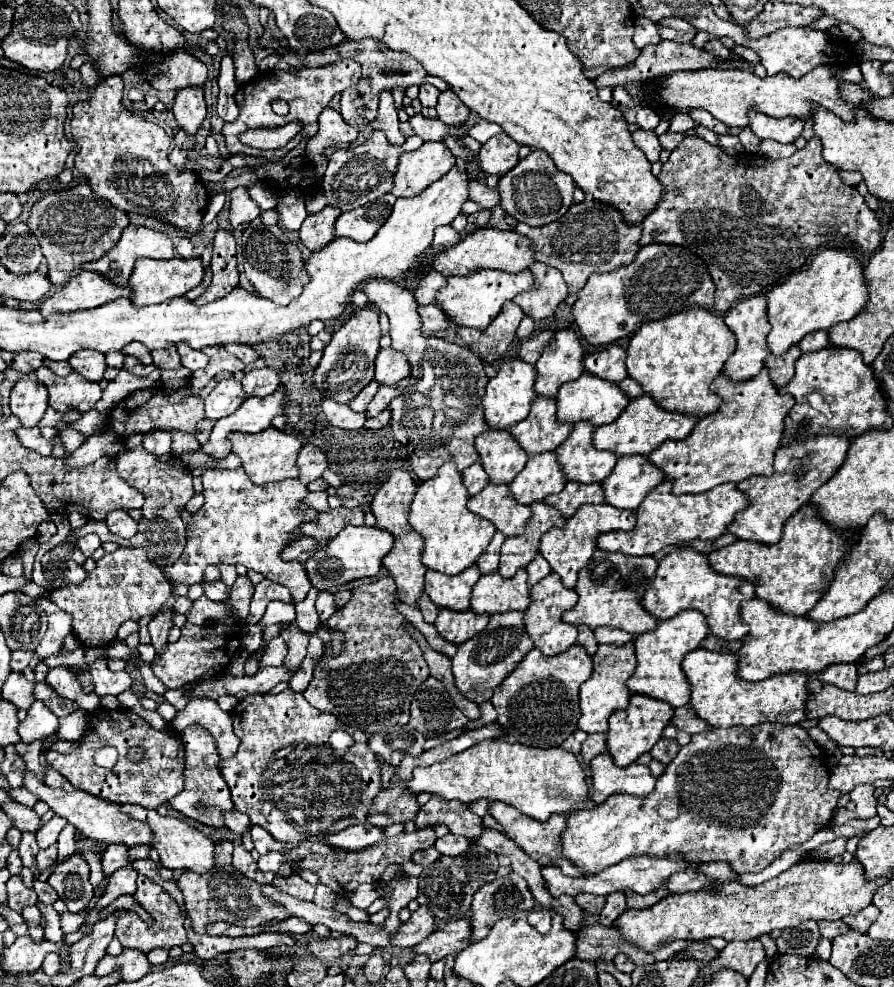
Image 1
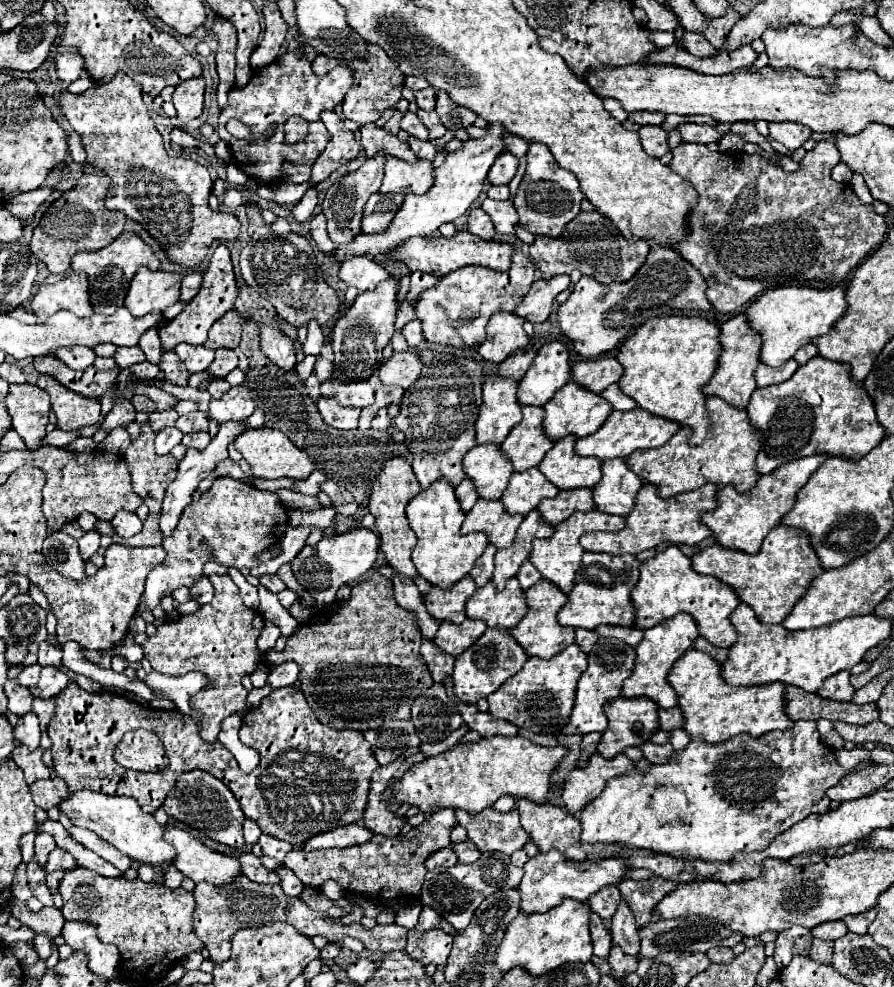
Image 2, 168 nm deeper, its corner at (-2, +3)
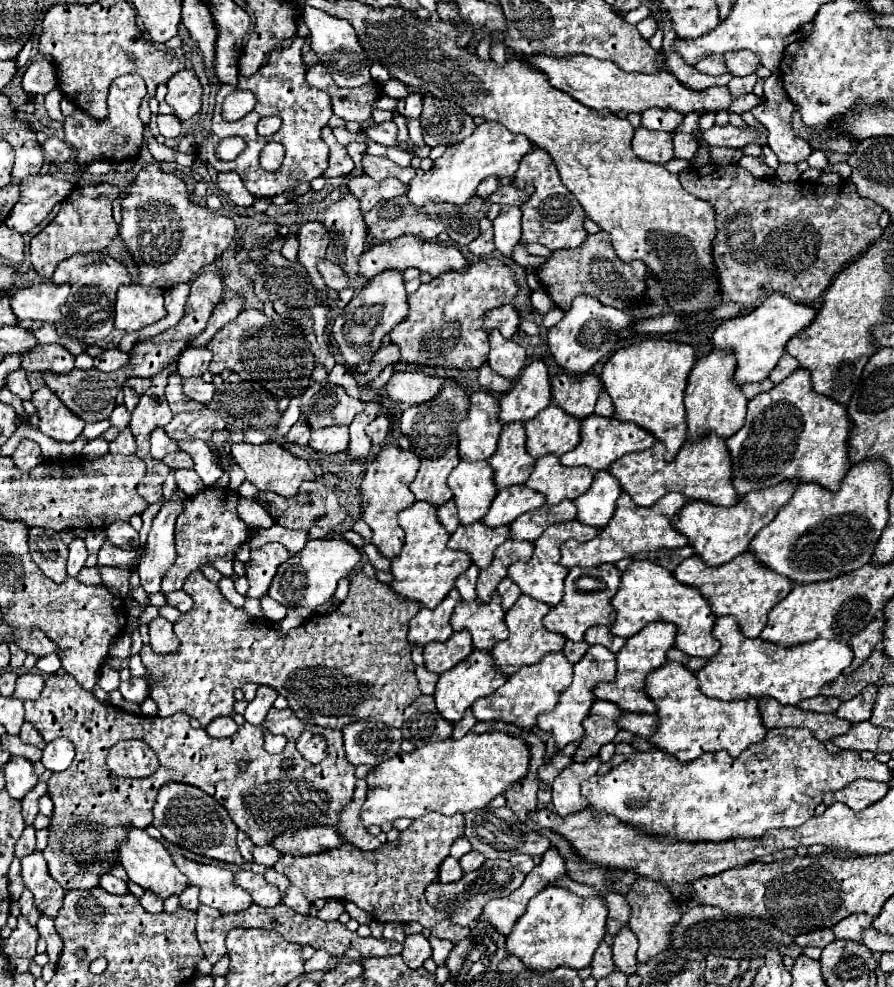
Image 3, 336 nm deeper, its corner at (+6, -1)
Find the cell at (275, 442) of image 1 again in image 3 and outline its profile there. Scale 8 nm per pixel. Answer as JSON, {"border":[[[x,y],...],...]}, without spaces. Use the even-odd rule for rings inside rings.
{"border":[[[238,443],[232,445],[232,457],[236,463],[244,469],[246,479],[260,491],[272,491],[282,497],[294,497],[298,493],[298,487],[302,481],[314,481],[316,475],[308,467],[308,463],[300,457],[294,457],[290,451],[280,447],[278,443],[264,443],[264,445],[252,445],[252,443]]]}

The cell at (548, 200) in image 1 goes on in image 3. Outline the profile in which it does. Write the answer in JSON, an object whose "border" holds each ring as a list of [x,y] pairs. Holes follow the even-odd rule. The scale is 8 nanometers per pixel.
{"border":[[[534,149],[532,153],[524,155],[524,161],[520,161],[520,167],[514,175],[514,183],[520,189],[528,185],[534,187],[532,197],[524,203],[524,207],[520,207],[522,243],[542,243],[550,251],[558,251],[558,249],[576,249],[586,241],[588,237],[588,231],[584,229],[586,213],[576,201],[576,197],[562,185],[558,169],[546,151]]]}

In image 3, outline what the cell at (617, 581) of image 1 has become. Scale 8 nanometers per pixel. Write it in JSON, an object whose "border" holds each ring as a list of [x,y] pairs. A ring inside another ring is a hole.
{"border":[[[598,565],[592,569],[572,567],[564,581],[564,597],[556,607],[550,607],[550,613],[544,615],[542,623],[548,631],[562,633],[570,641],[582,641],[584,631],[592,625],[610,627],[616,619],[616,611],[610,605],[610,599],[616,595],[620,587],[620,571],[614,565]]]}

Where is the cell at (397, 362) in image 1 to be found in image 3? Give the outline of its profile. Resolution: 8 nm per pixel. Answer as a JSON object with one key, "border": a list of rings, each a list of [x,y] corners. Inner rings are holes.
{"border":[[[400,371],[394,373],[386,385],[392,401],[402,401],[406,405],[422,405],[438,397],[444,381],[440,377],[428,377],[424,373]]]}

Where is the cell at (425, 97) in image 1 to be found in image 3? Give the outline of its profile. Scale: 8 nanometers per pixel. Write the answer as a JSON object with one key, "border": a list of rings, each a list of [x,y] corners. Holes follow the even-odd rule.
{"border":[[[410,93],[406,97],[402,97],[396,105],[396,111],[404,117],[414,117],[418,119],[420,113],[422,113],[422,95],[416,95],[416,93]]]}

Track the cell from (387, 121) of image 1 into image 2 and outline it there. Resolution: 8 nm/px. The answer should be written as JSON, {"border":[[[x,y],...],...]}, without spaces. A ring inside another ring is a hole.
{"border":[[[368,123],[368,125],[360,127],[360,137],[362,137],[362,149],[368,157],[372,157],[378,149],[384,149],[386,155],[402,157],[406,161],[416,161],[416,155],[410,149],[410,145],[400,141],[398,135],[386,131],[384,127]]]}

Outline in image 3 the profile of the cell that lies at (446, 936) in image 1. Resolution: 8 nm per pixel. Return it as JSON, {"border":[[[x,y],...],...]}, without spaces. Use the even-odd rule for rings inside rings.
{"border":[[[408,935],[404,941],[402,959],[410,969],[422,967],[426,959],[432,957],[432,947],[424,935]]]}

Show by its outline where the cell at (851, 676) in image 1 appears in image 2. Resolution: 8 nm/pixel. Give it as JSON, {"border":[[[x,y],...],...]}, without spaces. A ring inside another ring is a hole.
{"border":[[[850,671],[836,673],[836,677],[828,677],[828,681],[824,681],[824,685],[818,693],[824,699],[850,701],[852,695],[854,695],[854,689],[852,689],[852,683],[850,683]]]}

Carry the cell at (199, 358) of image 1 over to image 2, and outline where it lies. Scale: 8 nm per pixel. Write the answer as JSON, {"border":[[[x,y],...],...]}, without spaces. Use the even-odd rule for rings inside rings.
{"border":[[[176,345],[176,355],[186,363],[186,369],[190,373],[202,373],[208,369],[208,365],[214,361],[214,351],[206,349],[204,345]]]}

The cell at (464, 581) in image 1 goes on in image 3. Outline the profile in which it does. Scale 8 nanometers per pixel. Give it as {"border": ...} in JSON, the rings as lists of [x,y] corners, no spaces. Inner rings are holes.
{"border":[[[456,589],[444,597],[444,601],[436,609],[420,609],[408,627],[408,641],[410,645],[424,647],[430,641],[444,641],[454,631],[450,627],[450,615],[454,607],[460,603],[460,595]]]}

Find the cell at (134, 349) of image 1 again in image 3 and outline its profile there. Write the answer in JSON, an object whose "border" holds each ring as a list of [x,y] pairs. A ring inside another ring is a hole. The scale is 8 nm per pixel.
{"border":[[[106,349],[102,351],[102,355],[98,355],[94,359],[94,367],[98,371],[104,371],[104,373],[112,373],[116,369],[122,369],[126,363],[128,363],[128,353],[120,351],[120,349]]]}

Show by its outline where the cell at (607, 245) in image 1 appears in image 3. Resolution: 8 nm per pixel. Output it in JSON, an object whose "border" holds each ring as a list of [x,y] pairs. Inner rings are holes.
{"border":[[[606,231],[588,235],[588,239],[578,249],[554,251],[546,265],[538,267],[536,271],[544,289],[550,293],[550,297],[562,311],[568,311],[574,297],[582,293],[596,297],[602,305],[612,305],[622,311],[630,311],[632,309],[630,305],[644,303],[646,265],[642,261],[632,263],[620,261],[618,255],[614,253],[614,247]]]}

